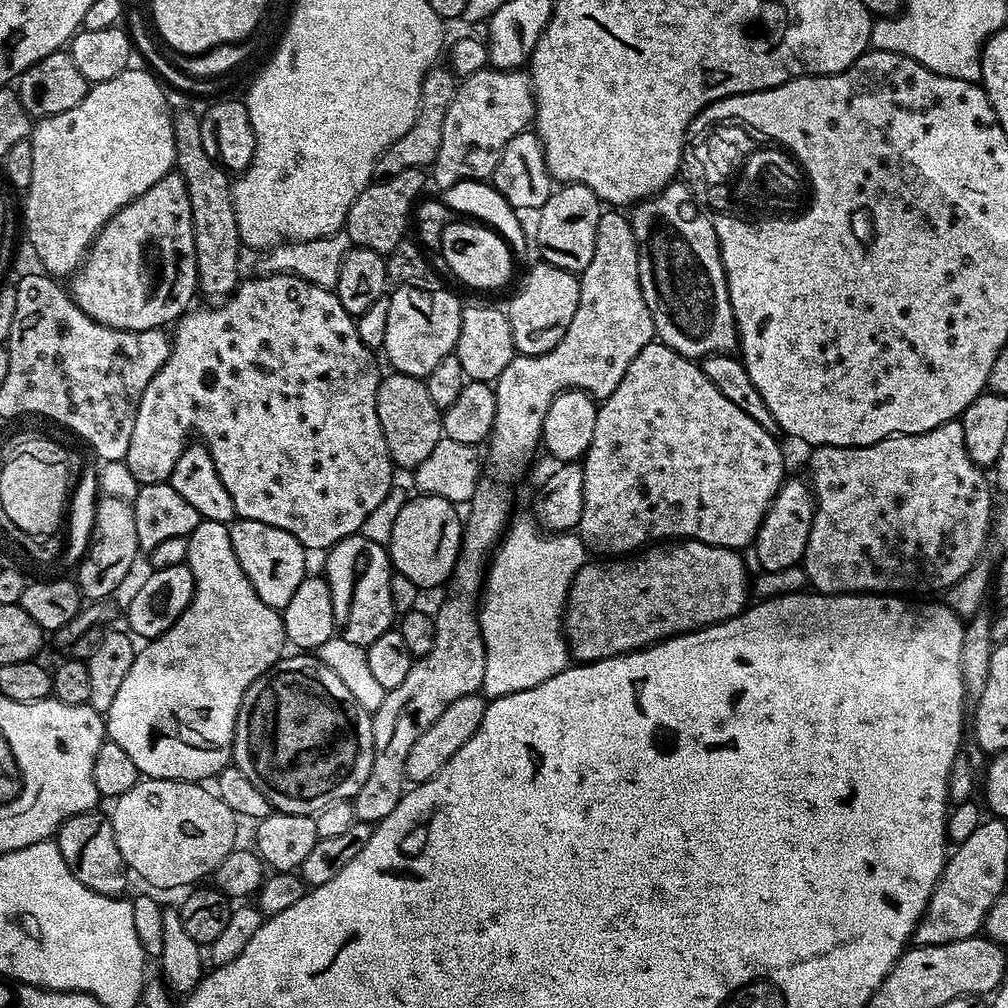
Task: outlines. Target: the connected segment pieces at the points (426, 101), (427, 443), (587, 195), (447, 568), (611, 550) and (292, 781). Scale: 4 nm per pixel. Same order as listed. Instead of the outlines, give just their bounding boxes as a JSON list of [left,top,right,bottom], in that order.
[[374,66,458,180],[376,372,444,469],[536,184,602,273],[386,494,462,590],[578,342,786,558],[232,655,374,816]]

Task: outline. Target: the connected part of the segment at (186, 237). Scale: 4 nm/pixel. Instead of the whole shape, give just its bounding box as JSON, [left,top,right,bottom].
[70,170,198,332]

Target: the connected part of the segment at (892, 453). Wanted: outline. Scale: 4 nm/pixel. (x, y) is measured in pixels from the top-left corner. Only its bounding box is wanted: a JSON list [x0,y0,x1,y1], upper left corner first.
[802,419,994,594]

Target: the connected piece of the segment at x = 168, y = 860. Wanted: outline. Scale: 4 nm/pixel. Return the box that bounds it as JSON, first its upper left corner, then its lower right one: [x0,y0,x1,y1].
[110,778,238,889]

